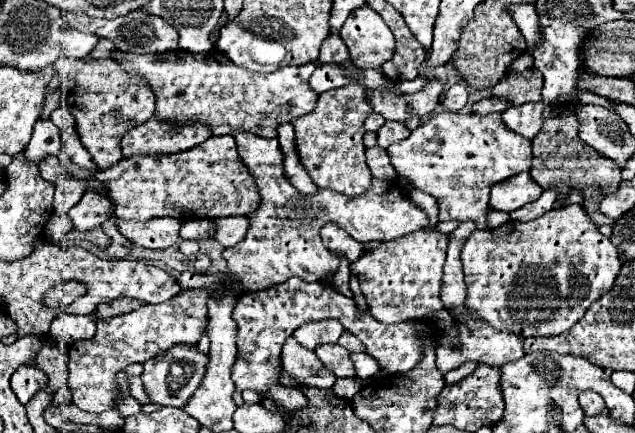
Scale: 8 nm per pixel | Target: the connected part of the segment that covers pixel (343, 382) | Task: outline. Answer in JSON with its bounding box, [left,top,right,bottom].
[332,379,360,401]

